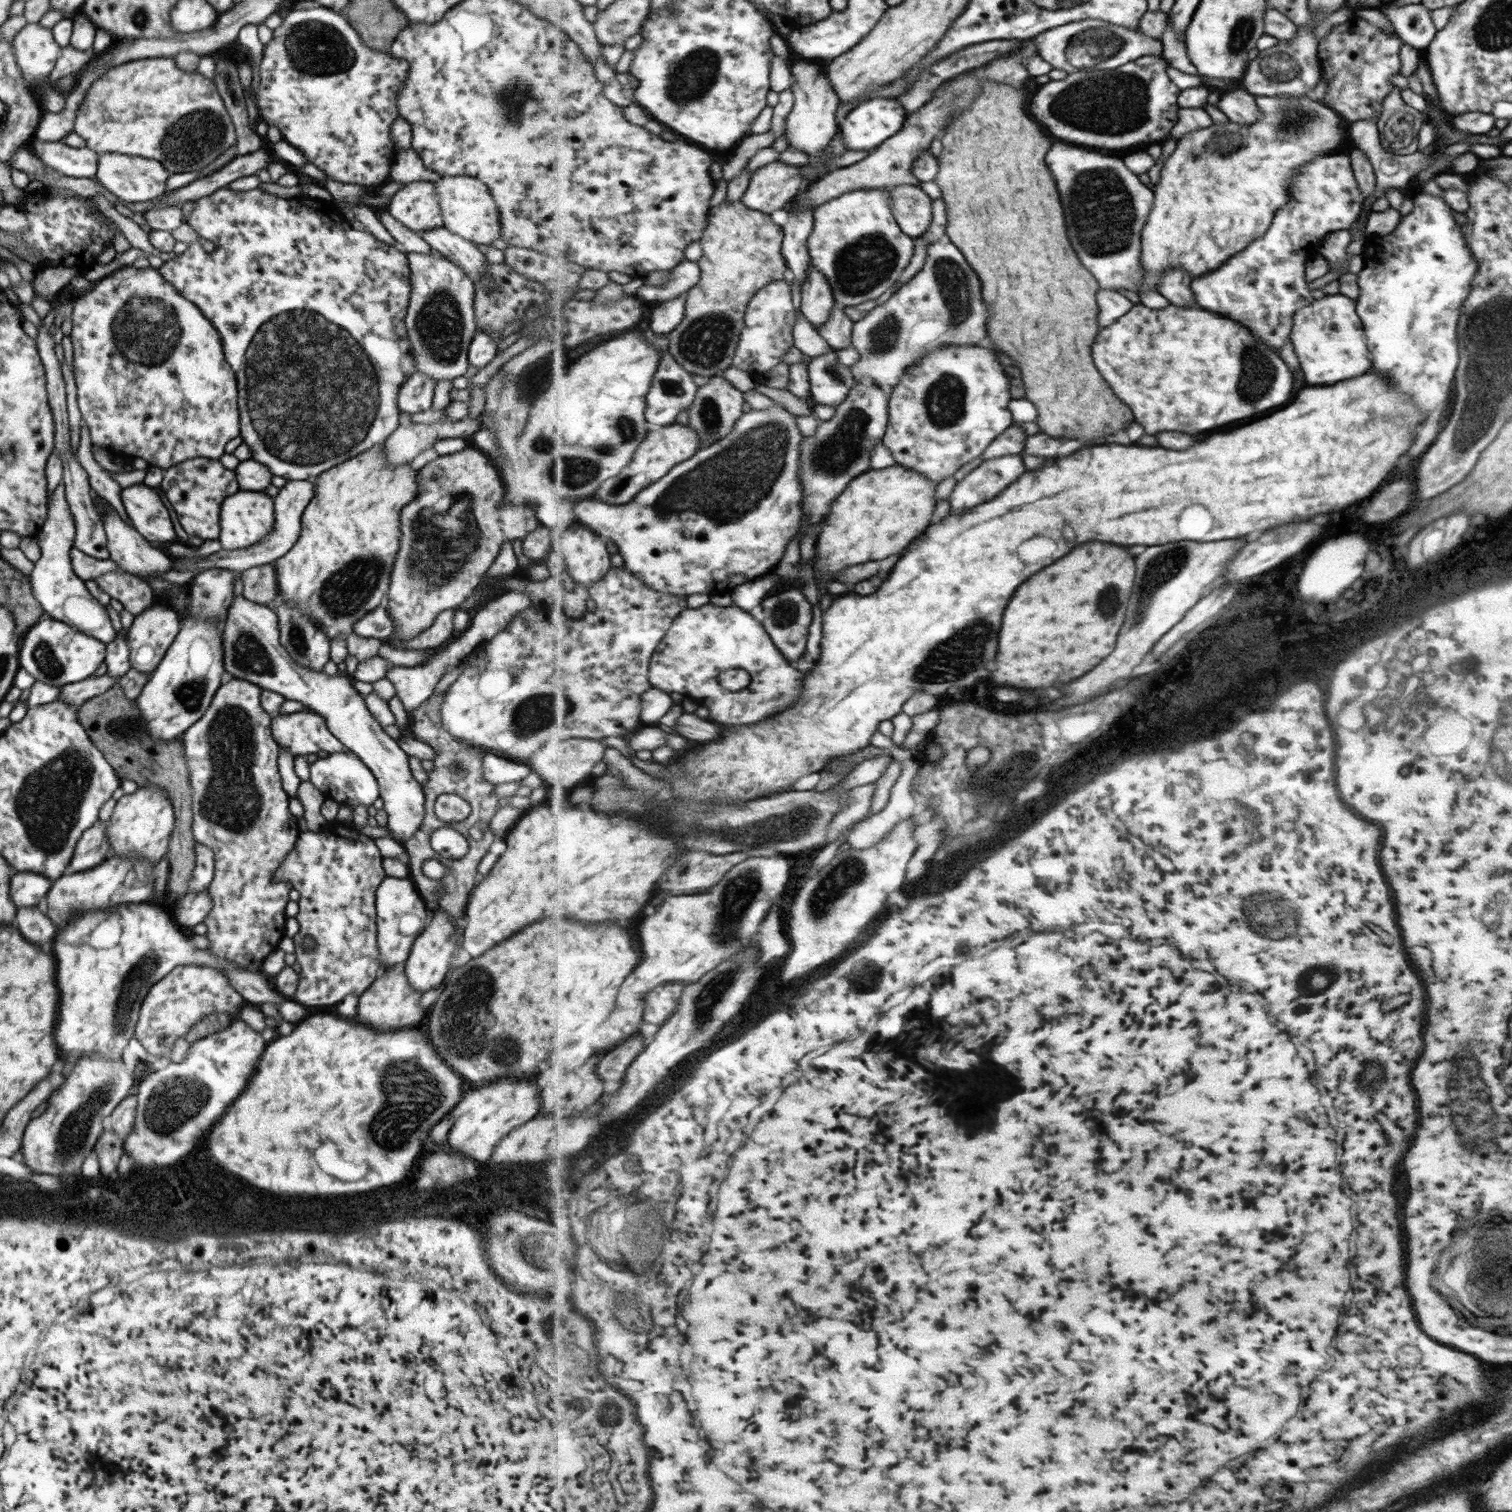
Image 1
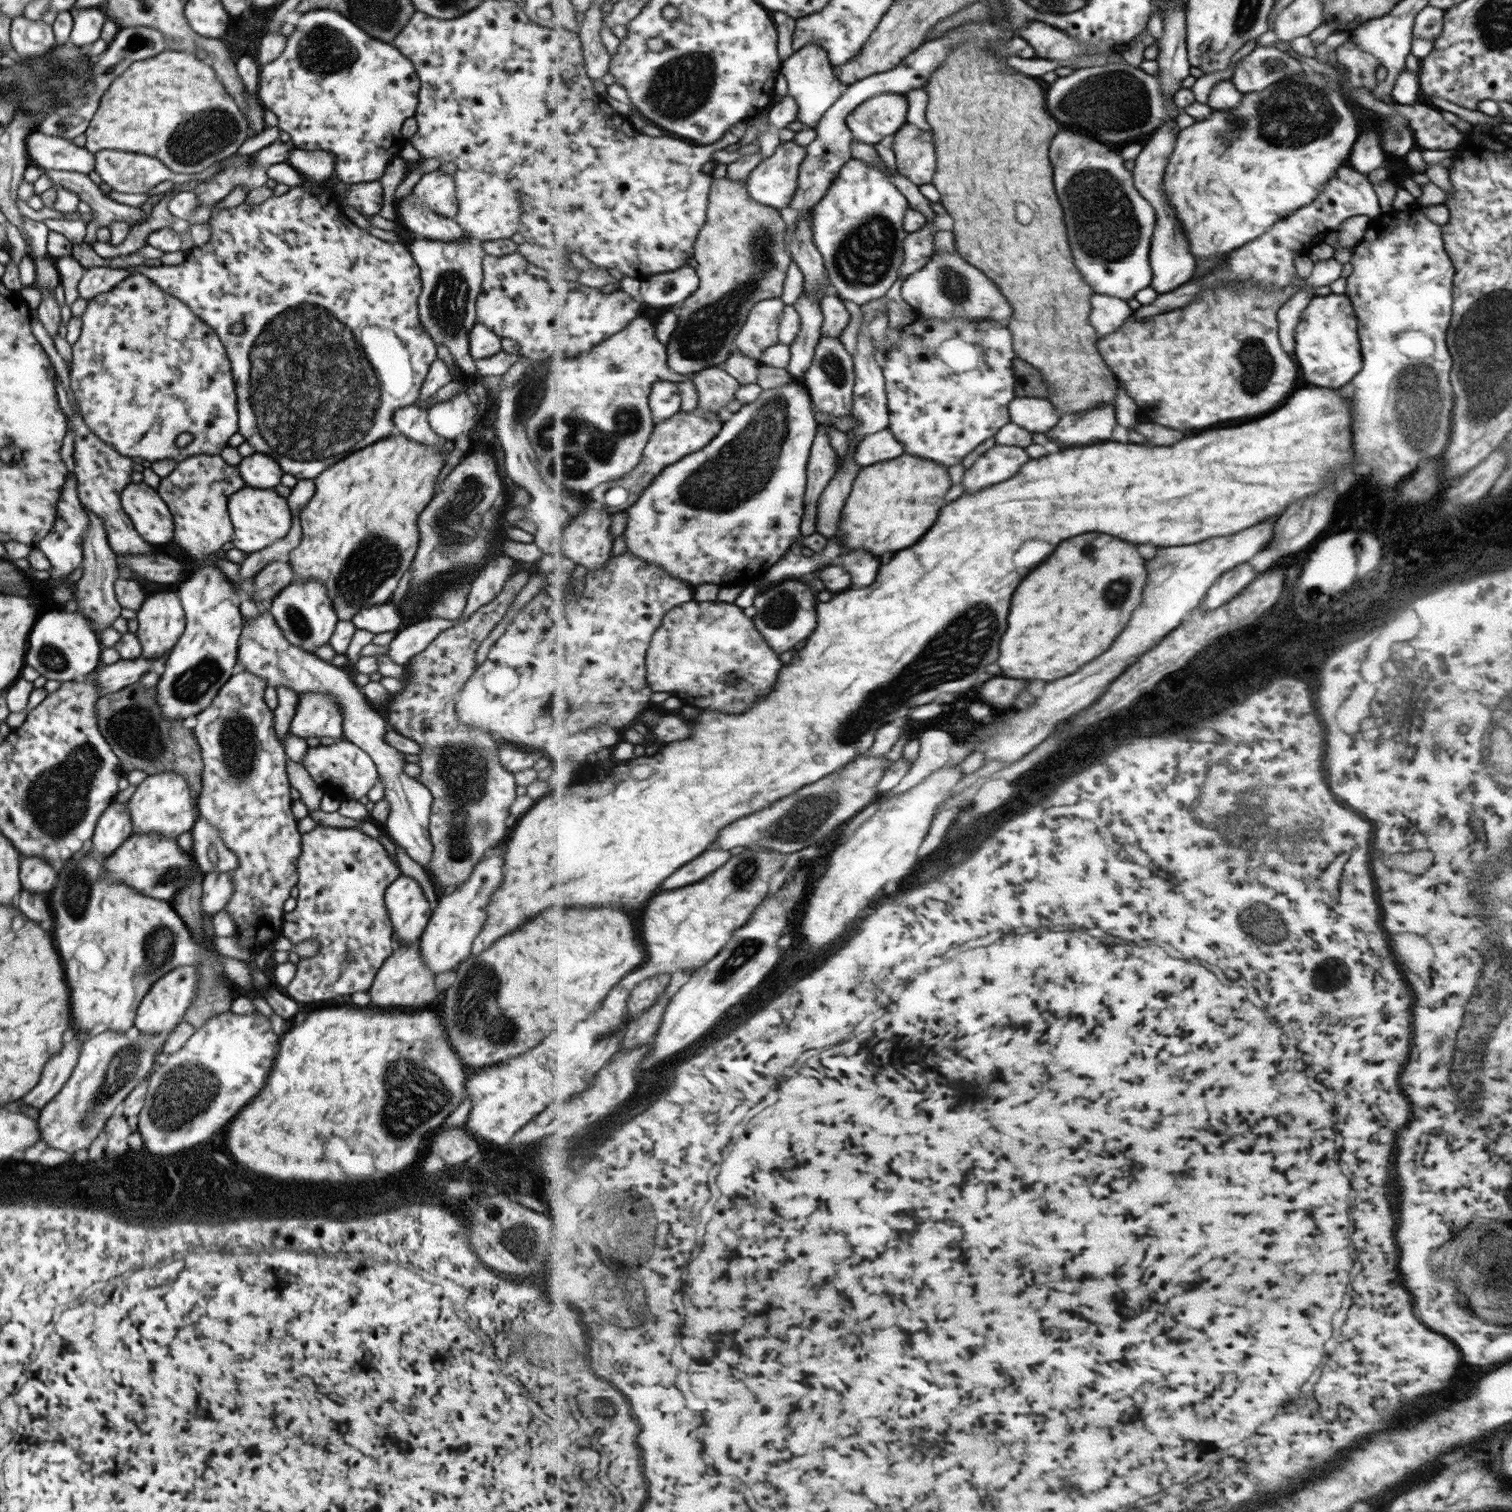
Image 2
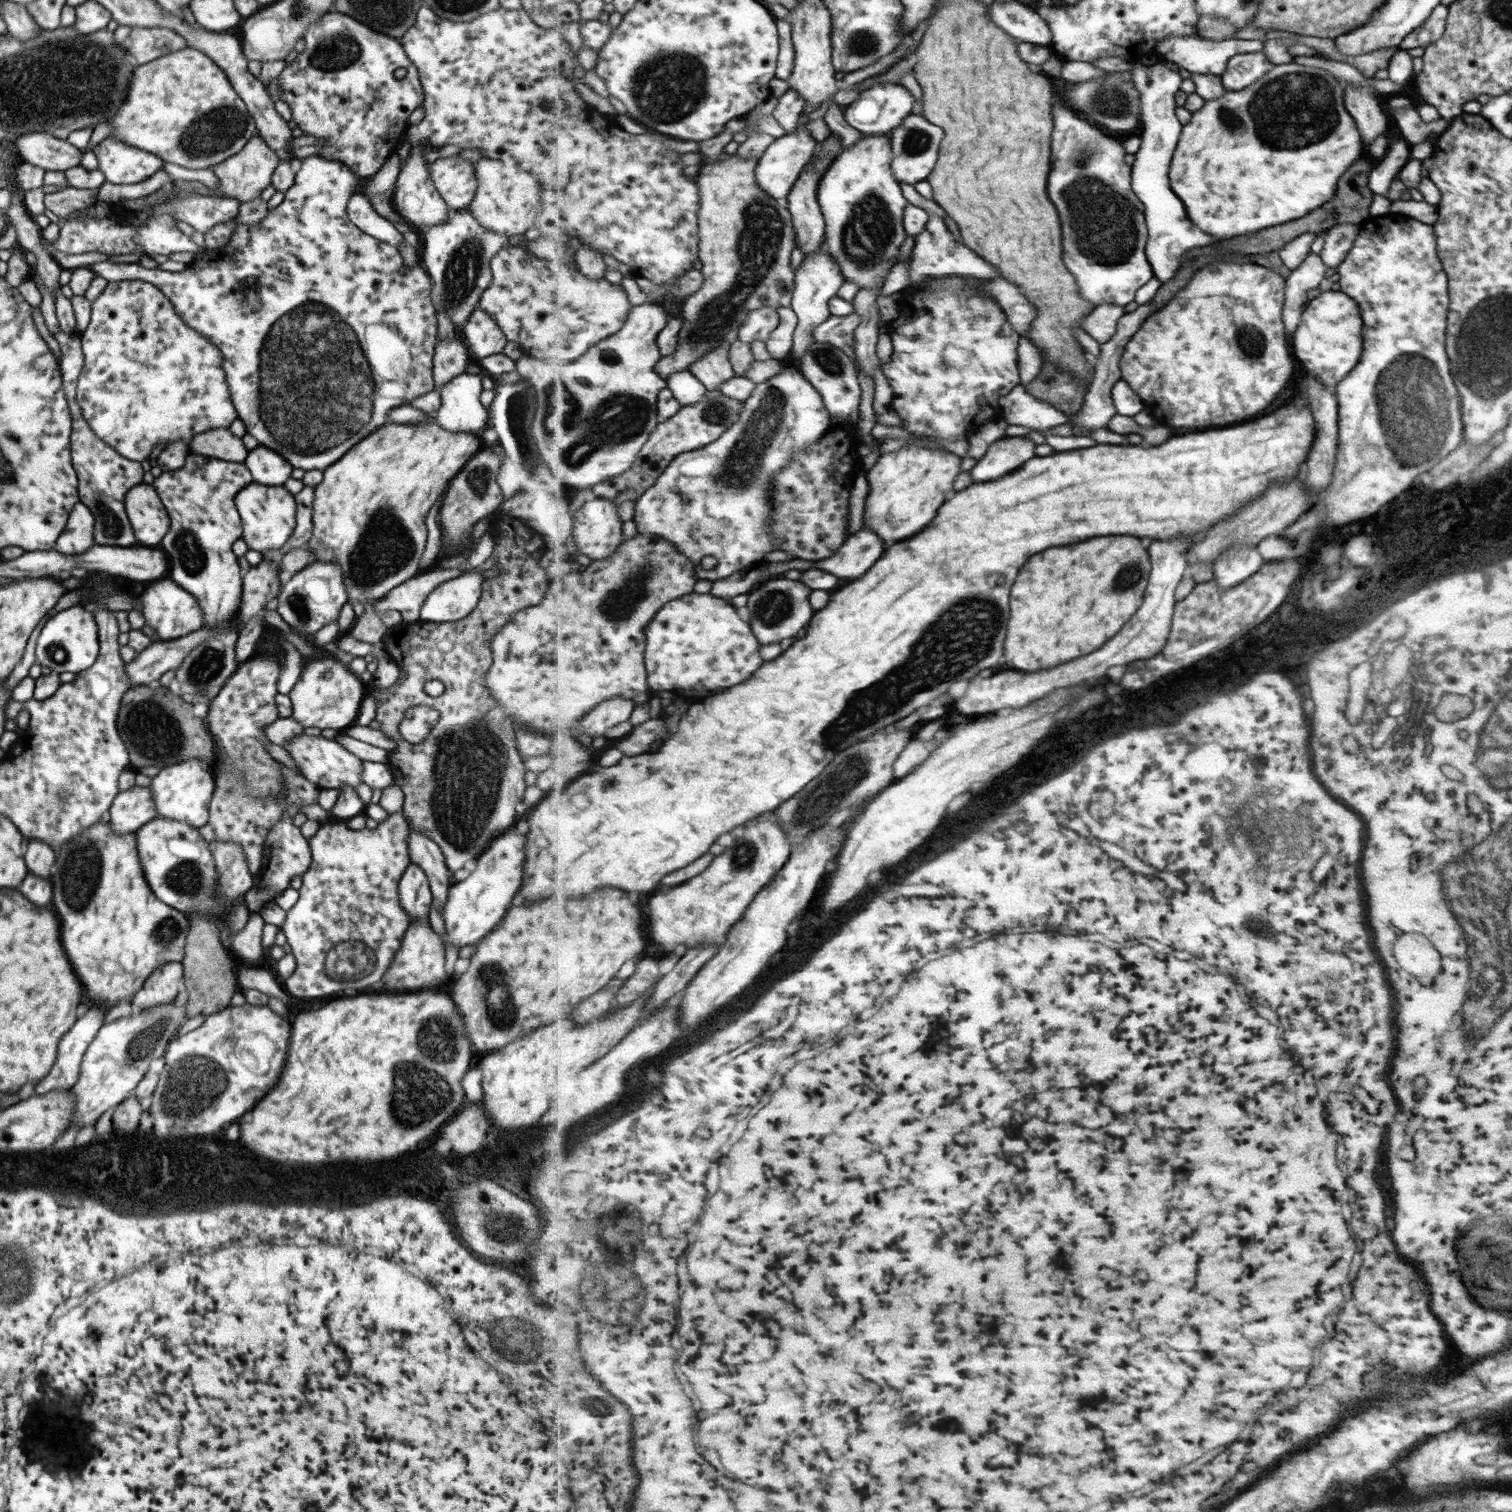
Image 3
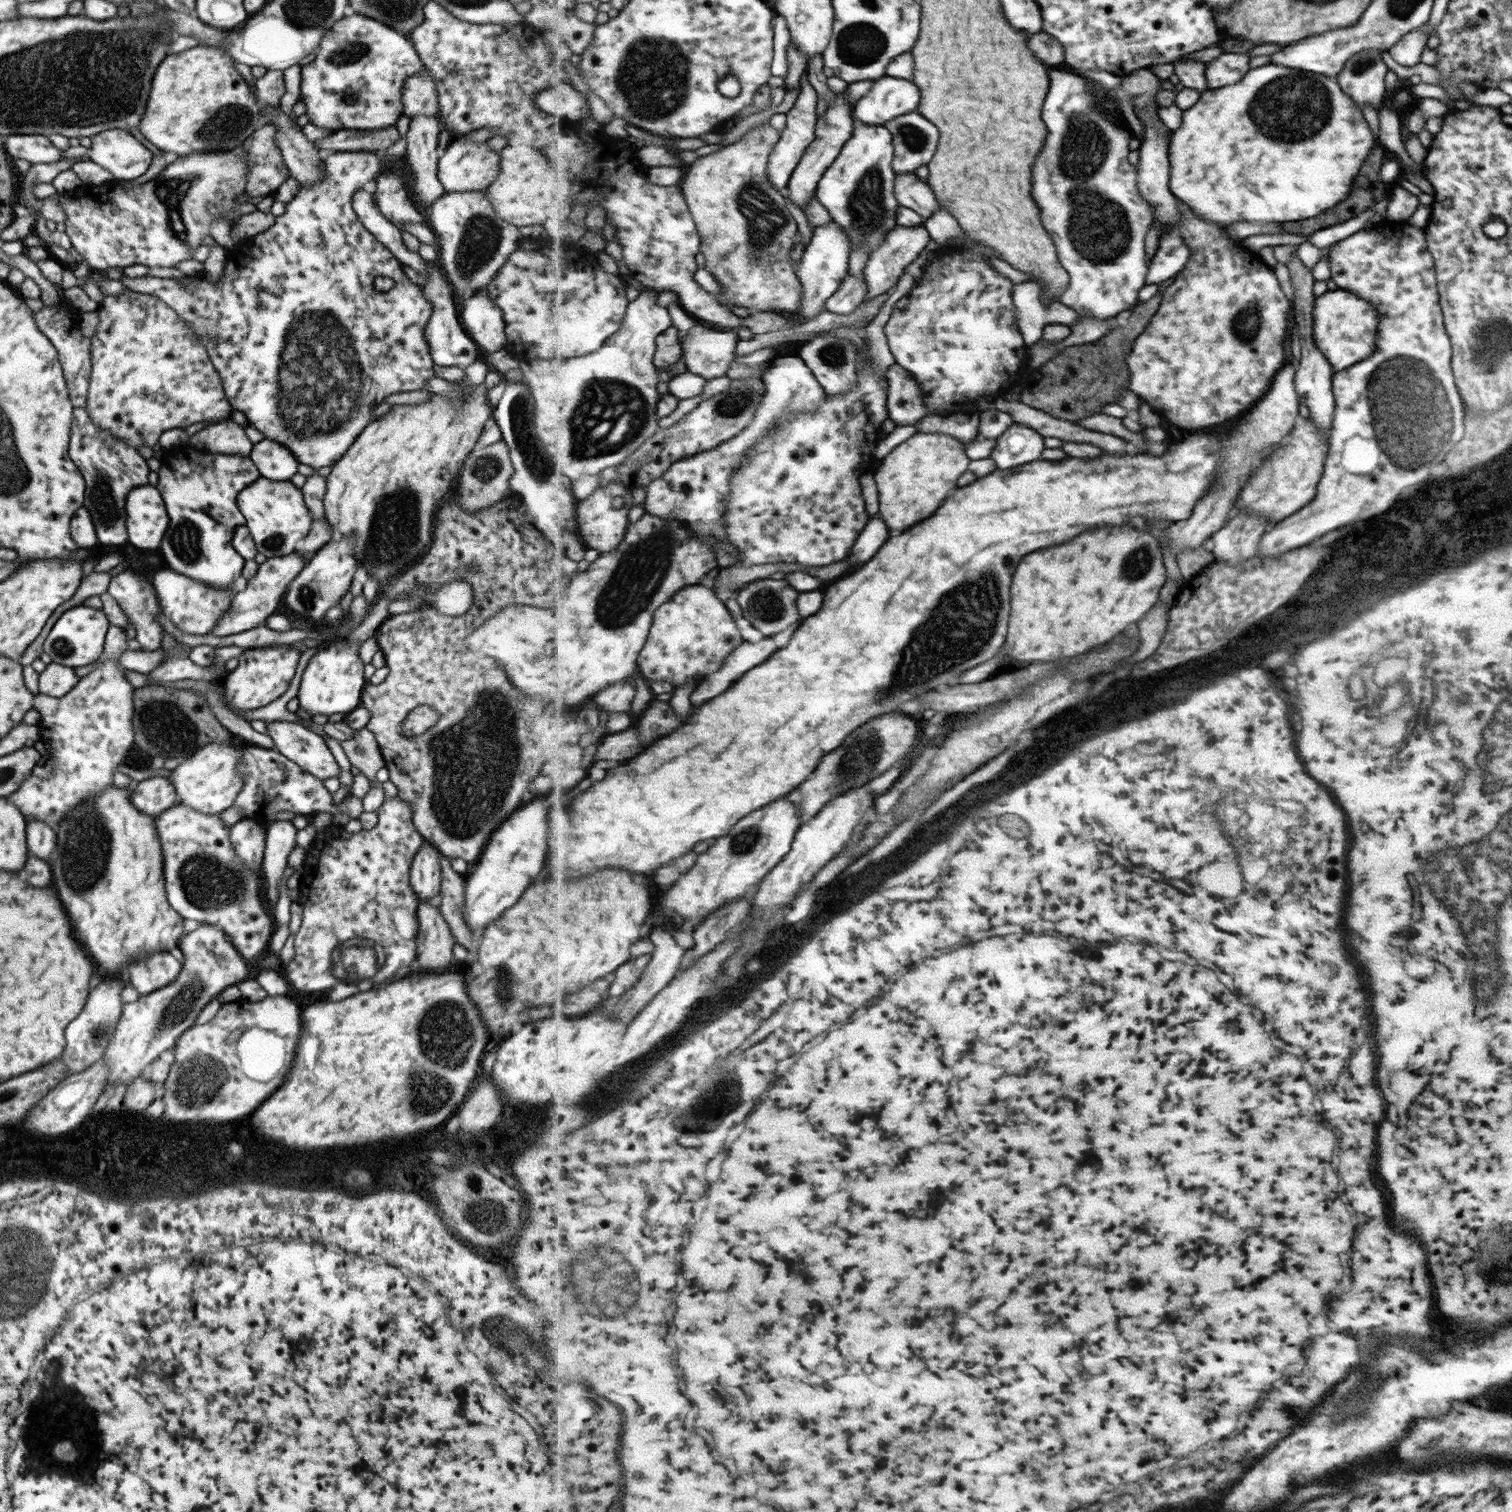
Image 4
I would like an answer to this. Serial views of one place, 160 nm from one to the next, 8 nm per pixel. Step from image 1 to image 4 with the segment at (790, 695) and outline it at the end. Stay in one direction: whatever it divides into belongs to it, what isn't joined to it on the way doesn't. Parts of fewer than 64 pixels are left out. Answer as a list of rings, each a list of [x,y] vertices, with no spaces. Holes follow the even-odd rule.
[[[701,584],[688,586],[678,590],[656,611],[648,641],[640,652],[639,671],[649,681],[685,684],[719,670],[741,642],[743,636],[737,622],[717,598],[715,589]]]

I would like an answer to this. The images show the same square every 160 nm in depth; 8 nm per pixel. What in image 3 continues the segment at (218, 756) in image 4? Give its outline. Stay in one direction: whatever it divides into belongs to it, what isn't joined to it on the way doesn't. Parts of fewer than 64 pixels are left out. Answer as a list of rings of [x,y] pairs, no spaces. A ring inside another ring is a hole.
[[[187,759],[160,769],[160,772],[151,777],[148,786],[152,792],[151,800],[156,816],[186,822],[193,828],[205,825],[209,816],[209,802],[216,785],[213,769],[213,765],[210,769],[206,762],[199,759]]]

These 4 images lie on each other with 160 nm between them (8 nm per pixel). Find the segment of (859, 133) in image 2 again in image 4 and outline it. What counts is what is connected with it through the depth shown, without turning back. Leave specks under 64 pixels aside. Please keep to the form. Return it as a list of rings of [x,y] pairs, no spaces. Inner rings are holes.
[[[885,75],[875,80],[873,88],[854,105],[854,120],[867,126],[887,127],[894,118],[920,108],[921,90],[906,78]]]

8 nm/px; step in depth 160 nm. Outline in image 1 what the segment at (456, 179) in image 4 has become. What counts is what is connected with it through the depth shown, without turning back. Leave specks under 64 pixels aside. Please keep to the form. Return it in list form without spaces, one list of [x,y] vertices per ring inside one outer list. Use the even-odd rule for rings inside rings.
[[[431,181],[403,185],[390,197],[386,212],[405,228],[418,234],[442,226],[441,209]]]

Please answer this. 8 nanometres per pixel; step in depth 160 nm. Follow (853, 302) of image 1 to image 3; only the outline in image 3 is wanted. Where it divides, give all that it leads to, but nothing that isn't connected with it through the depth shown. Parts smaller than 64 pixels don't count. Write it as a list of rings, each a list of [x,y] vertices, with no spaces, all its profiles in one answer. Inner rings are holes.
[[[867,135],[861,140],[858,140],[856,145],[850,146],[845,152],[836,157],[836,159],[832,162],[832,165],[822,176],[820,185],[818,186],[818,201],[826,220],[826,242],[823,244],[823,250],[831,253],[840,262],[846,282],[858,282],[861,289],[879,289],[881,292],[882,286],[885,285],[885,280],[889,274],[889,270],[897,264],[896,256],[899,254],[901,245],[905,242],[905,239],[909,235],[904,227],[904,214],[909,206],[909,200],[903,196],[901,184],[893,172],[893,159],[892,139],[889,135]]]

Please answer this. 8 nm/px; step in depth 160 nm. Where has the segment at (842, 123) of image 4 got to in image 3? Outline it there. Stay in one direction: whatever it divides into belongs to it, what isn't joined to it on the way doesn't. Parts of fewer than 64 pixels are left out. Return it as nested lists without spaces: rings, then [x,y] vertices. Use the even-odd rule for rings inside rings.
[[[839,133],[829,135],[830,137],[827,136],[823,141],[818,142],[814,157],[805,165],[804,172],[801,173],[800,179],[797,180],[785,203],[792,212],[797,235],[797,247],[801,247],[806,256],[821,249],[821,246],[826,242],[826,220],[818,201],[818,186],[824,173],[838,156],[839,149],[843,144],[842,136]]]

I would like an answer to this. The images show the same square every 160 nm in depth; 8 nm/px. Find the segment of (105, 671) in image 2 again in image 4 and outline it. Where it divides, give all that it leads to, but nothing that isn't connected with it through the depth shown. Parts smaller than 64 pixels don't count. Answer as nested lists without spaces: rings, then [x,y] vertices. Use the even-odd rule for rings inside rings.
[[[295,551],[284,557],[265,559],[258,565],[255,576],[246,582],[245,589],[233,595],[233,599],[229,603],[230,607],[224,611],[222,618],[217,621],[208,634],[222,637],[263,624],[267,615],[280,611],[279,600],[286,591],[286,586],[297,576],[306,561],[304,556]]]

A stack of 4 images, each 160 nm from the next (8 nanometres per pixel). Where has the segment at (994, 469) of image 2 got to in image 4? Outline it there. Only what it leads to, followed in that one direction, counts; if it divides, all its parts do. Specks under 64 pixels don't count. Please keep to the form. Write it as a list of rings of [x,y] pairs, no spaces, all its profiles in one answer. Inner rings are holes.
[[[1013,423],[999,438],[990,458],[997,469],[1015,468],[1039,460],[1045,437],[1026,424]]]

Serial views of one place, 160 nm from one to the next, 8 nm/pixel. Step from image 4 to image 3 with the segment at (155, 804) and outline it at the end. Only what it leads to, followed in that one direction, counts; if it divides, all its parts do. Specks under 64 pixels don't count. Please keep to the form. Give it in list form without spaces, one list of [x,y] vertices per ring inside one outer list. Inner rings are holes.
[[[133,785],[127,790],[120,790],[111,802],[107,814],[109,830],[116,835],[136,832],[143,824],[156,816],[149,787]]]

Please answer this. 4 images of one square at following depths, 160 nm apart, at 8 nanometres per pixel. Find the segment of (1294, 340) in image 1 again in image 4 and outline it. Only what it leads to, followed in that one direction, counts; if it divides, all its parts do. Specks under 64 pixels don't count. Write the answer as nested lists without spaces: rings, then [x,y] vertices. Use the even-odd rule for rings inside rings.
[[[1346,288],[1327,290],[1314,297],[1311,320],[1313,344],[1327,358],[1333,372],[1343,370],[1372,356],[1375,350],[1373,340],[1377,330],[1377,314],[1369,301],[1358,297]]]

